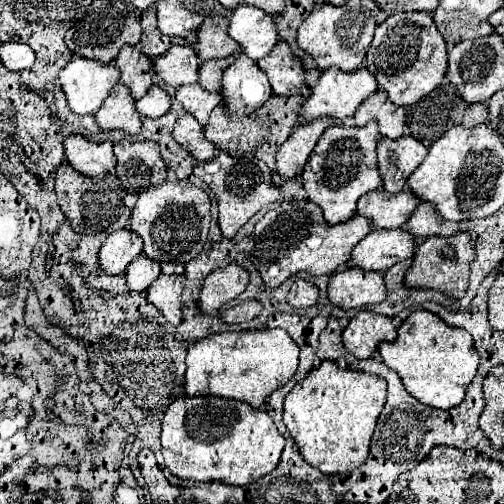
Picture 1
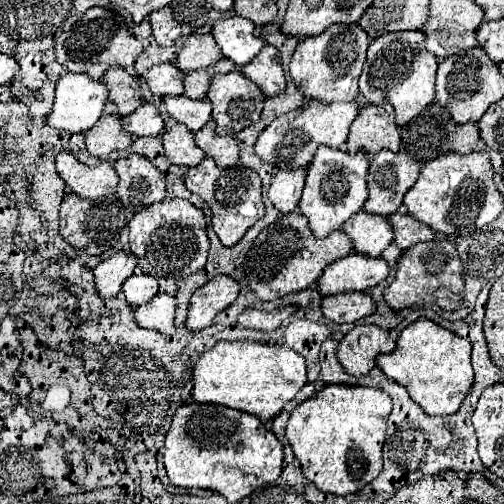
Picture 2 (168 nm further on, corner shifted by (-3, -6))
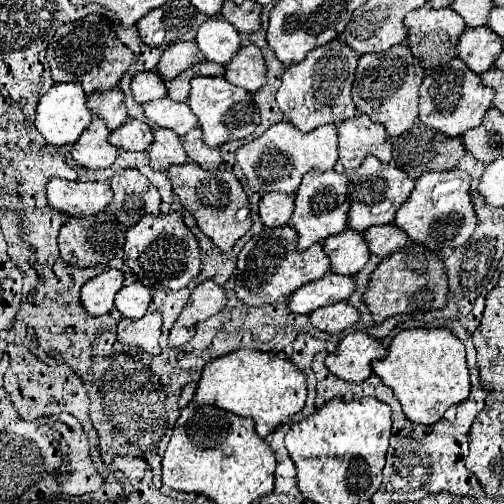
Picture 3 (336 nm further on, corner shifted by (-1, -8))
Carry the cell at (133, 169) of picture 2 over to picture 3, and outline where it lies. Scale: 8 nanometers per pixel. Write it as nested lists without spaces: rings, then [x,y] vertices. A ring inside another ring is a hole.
[[[126,168],[116,172],[110,186],[114,192],[110,212],[120,224],[134,226],[146,214],[160,214],[160,194],[138,170]]]

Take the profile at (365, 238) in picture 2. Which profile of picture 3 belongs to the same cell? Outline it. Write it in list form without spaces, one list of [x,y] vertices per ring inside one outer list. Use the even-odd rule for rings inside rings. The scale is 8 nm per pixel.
[[[346,228],[324,240],[324,252],[330,258],[330,272],[342,276],[354,276],[370,260],[370,250],[362,234]]]

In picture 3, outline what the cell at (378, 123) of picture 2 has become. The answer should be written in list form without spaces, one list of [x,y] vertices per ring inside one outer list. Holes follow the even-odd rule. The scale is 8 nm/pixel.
[[[364,114],[338,124],[338,152],[340,162],[346,170],[358,168],[366,156],[376,156],[380,162],[388,164],[392,160],[390,136],[382,124],[366,120]]]

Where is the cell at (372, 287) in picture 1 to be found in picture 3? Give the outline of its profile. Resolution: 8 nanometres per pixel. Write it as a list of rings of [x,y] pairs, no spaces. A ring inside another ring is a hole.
[[[346,302],[330,304],[326,308],[318,308],[310,314],[310,322],[314,328],[328,332],[328,334],[340,334],[346,328],[350,328],[360,318],[358,310]]]

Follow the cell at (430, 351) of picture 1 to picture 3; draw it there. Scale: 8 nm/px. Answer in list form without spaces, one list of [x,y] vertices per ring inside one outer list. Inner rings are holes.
[[[410,328],[398,332],[386,358],[376,360],[372,370],[394,392],[406,418],[416,424],[436,424],[450,406],[464,402],[470,392],[464,344],[448,328]]]

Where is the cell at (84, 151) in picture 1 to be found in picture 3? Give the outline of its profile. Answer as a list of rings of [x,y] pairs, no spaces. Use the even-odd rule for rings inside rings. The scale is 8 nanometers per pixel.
[[[52,178],[48,182],[48,206],[70,216],[86,218],[104,210],[112,200],[108,182],[68,182]]]

